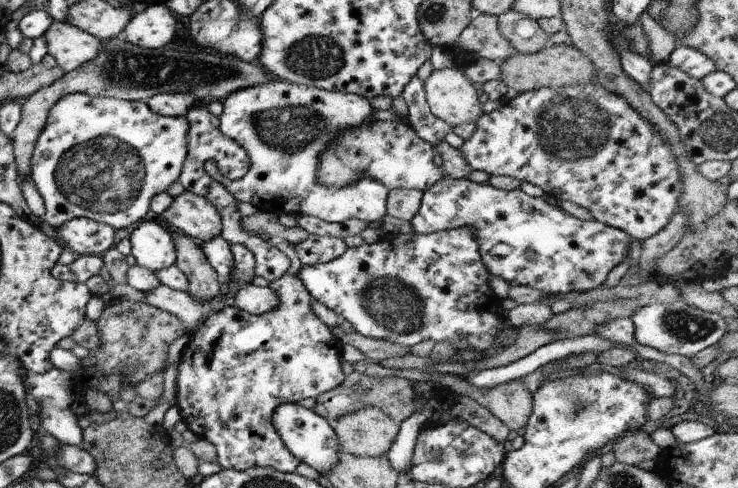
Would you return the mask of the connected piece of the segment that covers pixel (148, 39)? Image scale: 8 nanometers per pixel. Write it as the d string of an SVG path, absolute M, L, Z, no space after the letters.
M165 4L151 5L147 6L143 12L133 14L121 36L127 43L143 49L161 49L172 42L175 35L175 26L177 26L177 20Z

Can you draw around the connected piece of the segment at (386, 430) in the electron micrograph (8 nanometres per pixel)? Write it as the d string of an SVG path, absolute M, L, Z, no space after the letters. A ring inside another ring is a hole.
M377 407L361 408L355 413L345 414L332 426L341 452L355 457L386 456L398 434L398 424L394 424Z

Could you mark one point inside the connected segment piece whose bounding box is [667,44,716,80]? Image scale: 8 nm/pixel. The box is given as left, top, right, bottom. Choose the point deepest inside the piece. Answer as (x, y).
(691, 61)

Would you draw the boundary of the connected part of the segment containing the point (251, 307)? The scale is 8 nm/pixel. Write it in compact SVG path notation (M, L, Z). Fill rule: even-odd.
M255 282L247 283L235 291L234 306L249 315L270 312L278 303L279 298L272 289Z

